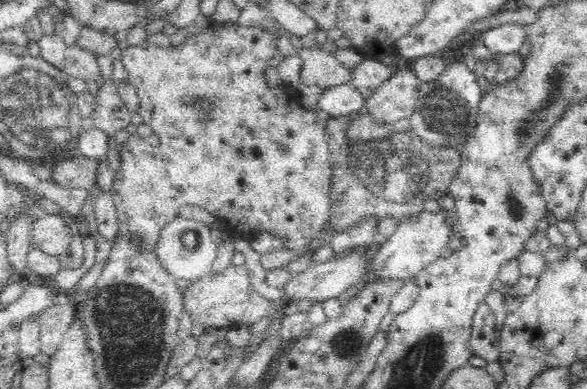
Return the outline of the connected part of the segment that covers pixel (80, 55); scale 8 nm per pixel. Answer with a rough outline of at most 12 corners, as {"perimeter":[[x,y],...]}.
{"perimeter":[[65,47],[61,70],[72,78],[101,81],[97,55]]}

